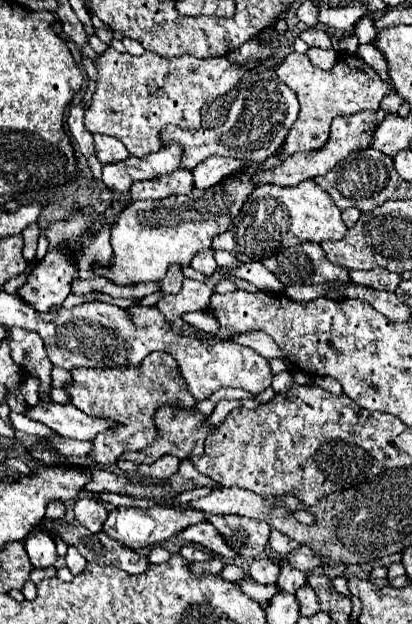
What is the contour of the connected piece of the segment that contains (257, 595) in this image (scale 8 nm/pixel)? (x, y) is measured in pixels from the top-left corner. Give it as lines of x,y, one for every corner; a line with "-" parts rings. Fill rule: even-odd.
244,580
244,582
238,582
240,588
250,596
254,598
256,602
270,602
276,594
278,594
278,586
272,584
272,586
262,586
262,584
256,584
254,580

